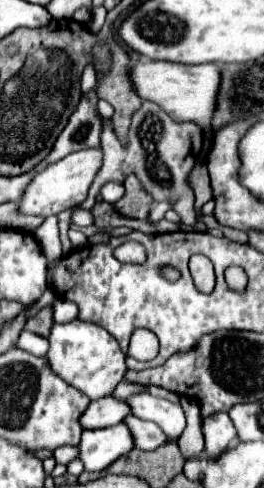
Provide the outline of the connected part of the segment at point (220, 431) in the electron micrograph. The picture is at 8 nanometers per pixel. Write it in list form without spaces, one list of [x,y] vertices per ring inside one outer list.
[[[215,413],[203,419],[203,435],[205,435],[205,453],[213,457],[215,453],[223,453],[231,443],[237,441],[235,425],[227,413]]]

